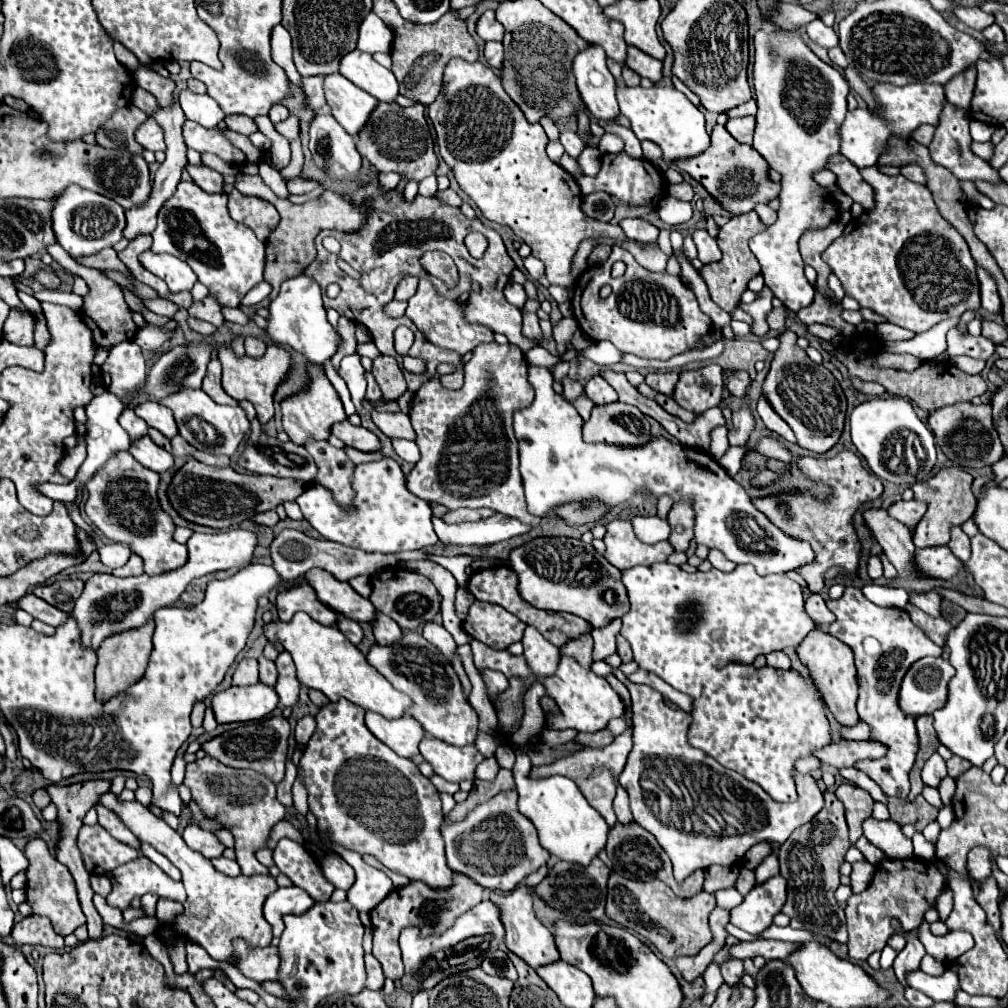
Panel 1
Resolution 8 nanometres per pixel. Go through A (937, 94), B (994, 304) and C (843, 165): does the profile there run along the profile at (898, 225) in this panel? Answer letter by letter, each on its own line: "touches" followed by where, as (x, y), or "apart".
A: touches (867, 166)
B: touches (979, 286)
C: touches (872, 190)

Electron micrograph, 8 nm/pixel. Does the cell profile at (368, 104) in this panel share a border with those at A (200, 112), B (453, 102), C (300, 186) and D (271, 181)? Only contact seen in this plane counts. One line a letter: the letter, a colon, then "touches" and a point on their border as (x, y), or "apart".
A: apart
B: apart
C: apart
D: apart

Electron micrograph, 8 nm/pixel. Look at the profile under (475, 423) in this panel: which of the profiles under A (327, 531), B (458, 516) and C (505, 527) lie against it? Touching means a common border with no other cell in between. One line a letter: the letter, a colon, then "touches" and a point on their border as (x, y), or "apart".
A: touches (415, 494)
B: touches (473, 508)
C: touches (513, 518)

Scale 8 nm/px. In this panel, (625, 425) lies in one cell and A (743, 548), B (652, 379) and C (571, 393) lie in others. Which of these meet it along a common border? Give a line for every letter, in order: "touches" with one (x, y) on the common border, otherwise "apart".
A: touches (609, 442)
B: apart
C: apart

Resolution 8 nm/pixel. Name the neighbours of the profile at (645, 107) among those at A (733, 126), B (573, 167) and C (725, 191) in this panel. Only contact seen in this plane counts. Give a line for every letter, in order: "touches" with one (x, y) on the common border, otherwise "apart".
A: apart
B: apart
C: touches (697, 154)

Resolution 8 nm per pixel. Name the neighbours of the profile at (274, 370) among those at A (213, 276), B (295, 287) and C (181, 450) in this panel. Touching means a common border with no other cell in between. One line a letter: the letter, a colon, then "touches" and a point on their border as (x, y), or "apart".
A: apart
B: touches (280, 345)
C: apart

